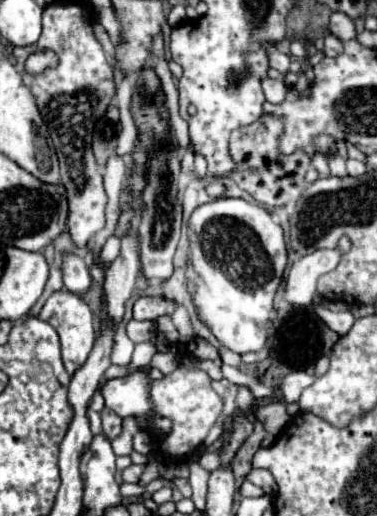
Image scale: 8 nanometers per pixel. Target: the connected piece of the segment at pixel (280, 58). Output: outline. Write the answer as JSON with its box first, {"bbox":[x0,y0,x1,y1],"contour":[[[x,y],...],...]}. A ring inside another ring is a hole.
{"bbox":[265,45,289,75],"contour":[[[265,45],[265,51],[267,51],[267,55],[269,55],[271,67],[277,69],[279,73],[287,75],[287,73],[289,73],[289,57],[287,57],[285,53],[277,51],[277,47],[273,47],[273,45]]]}

